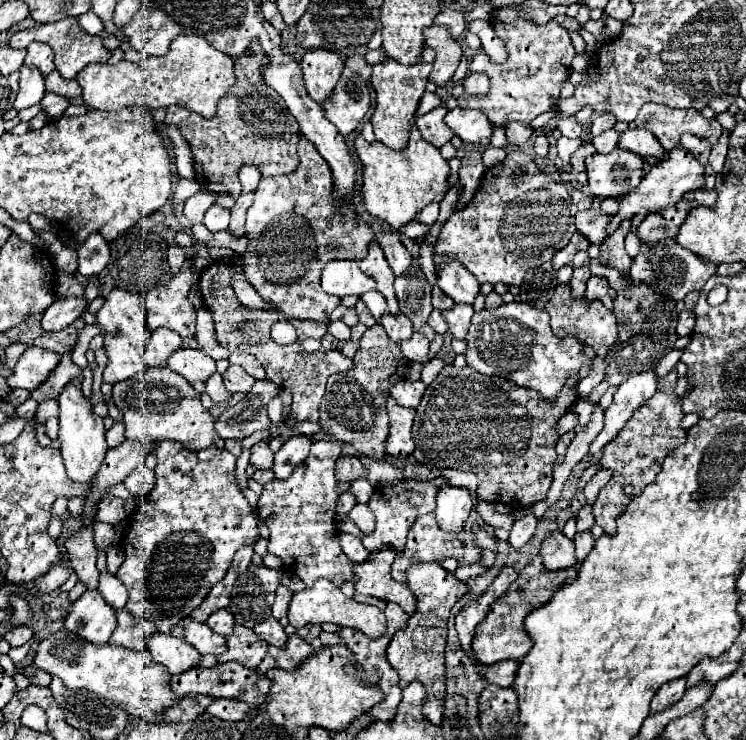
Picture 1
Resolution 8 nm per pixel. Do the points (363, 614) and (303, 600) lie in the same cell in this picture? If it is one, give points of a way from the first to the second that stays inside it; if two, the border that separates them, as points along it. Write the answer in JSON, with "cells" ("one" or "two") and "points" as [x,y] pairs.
{"cells":"one","points":[[318,595],[305,597]]}

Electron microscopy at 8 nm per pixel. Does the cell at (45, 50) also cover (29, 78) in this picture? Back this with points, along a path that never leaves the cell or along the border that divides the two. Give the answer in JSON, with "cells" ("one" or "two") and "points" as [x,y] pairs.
{"cells":"two","points":[[25,62],[28,65],[33,65],[33,68],[38,68],[40,70],[40,73],[42,73],[42,75],[44,76]]}

